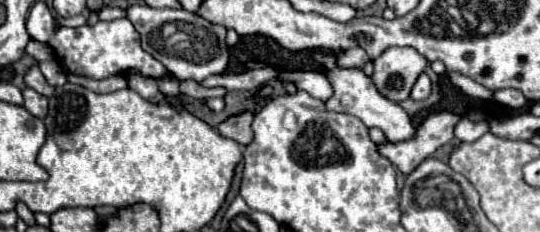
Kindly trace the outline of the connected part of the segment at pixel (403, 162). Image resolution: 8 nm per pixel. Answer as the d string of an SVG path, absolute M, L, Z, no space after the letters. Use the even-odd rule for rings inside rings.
M433 113L417 129L417 137L403 143L379 143L377 151L387 157L403 175L415 171L415 167L427 159L437 147L453 139L453 127L459 121L459 115L453 113Z

